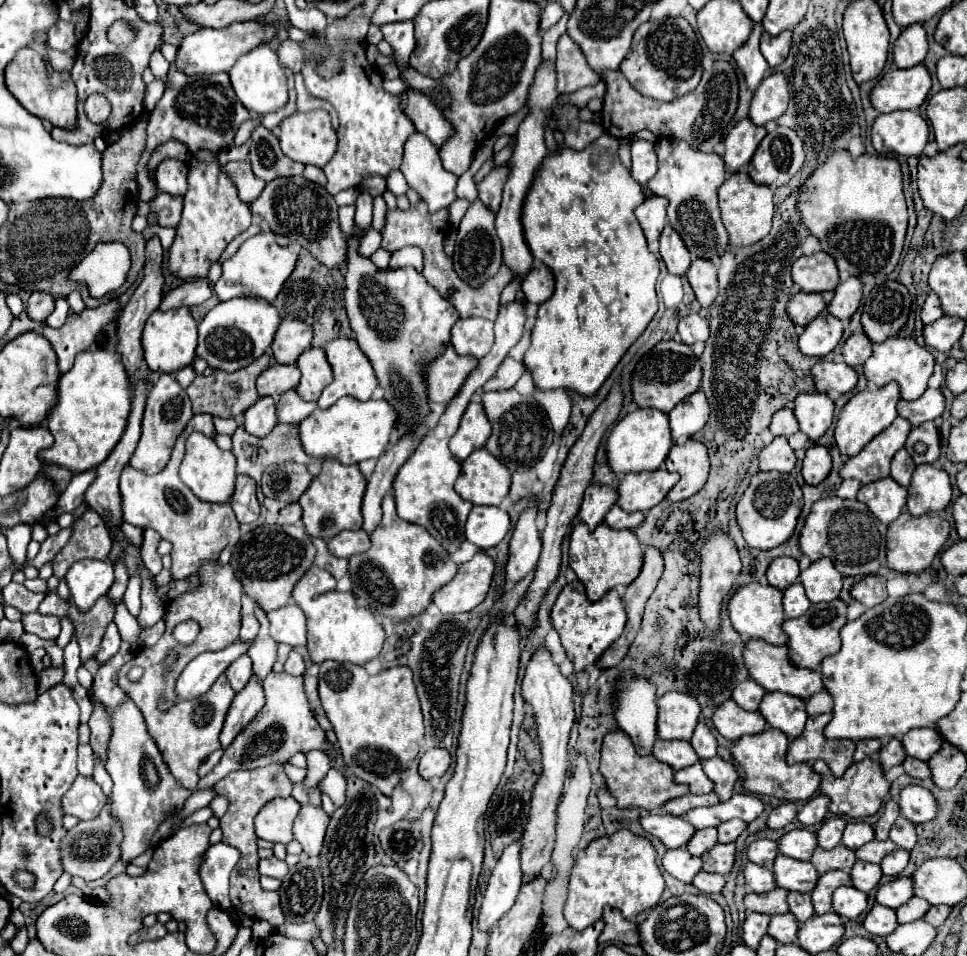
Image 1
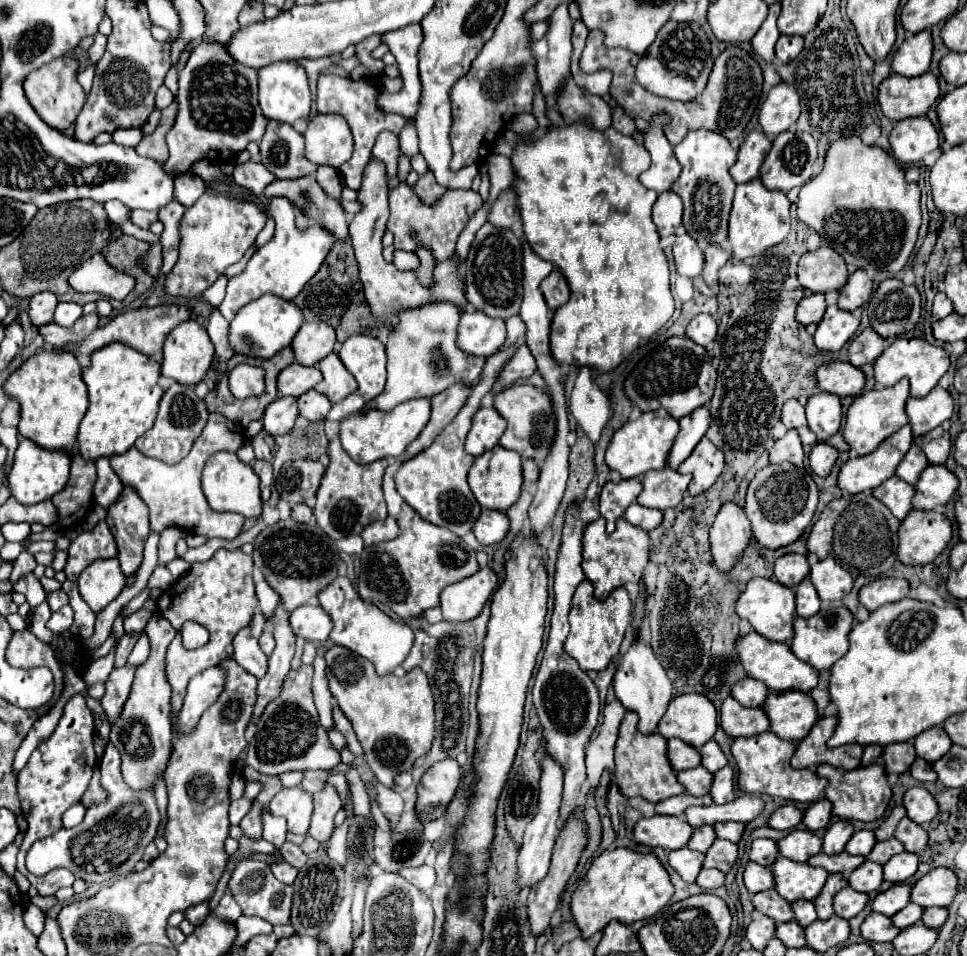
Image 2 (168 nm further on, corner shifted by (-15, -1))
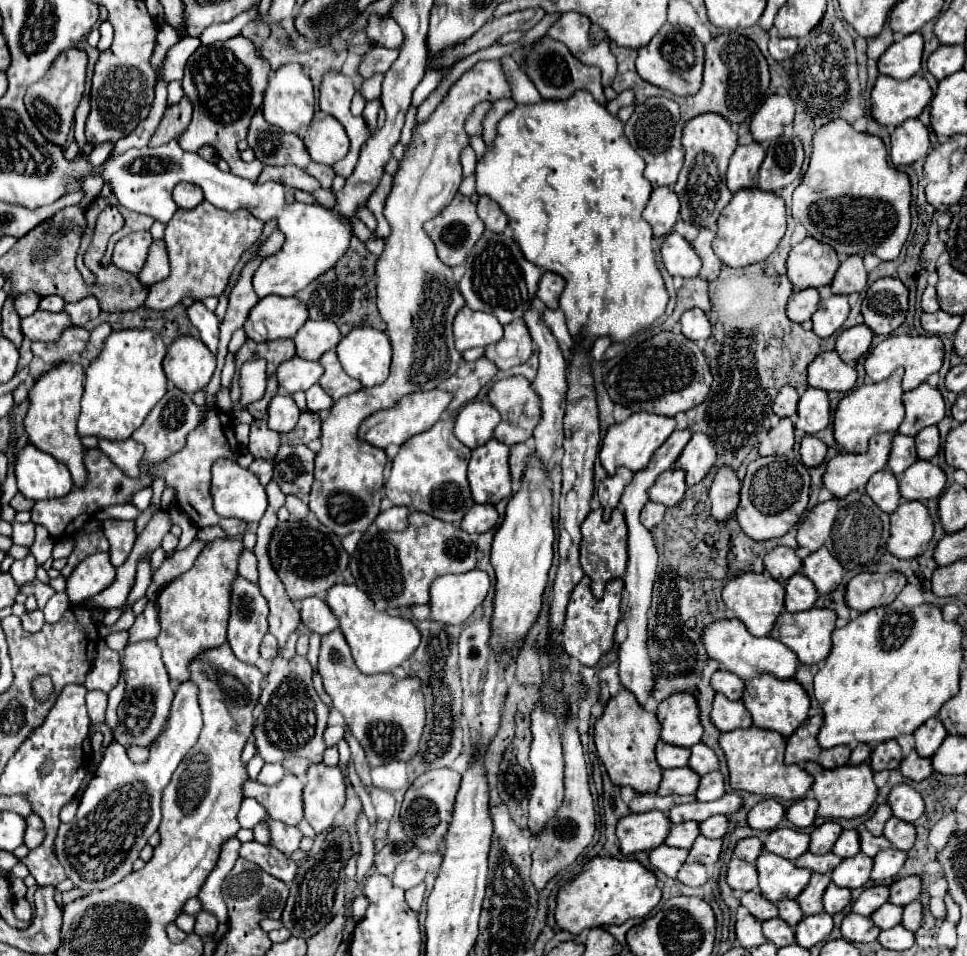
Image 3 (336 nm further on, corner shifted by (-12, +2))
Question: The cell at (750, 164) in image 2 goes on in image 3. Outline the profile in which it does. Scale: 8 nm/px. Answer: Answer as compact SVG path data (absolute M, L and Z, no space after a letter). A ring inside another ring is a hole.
M756 141L750 145L738 145L730 159L730 167L726 173L728 189L736 193L738 189L754 187L754 177L758 175L758 169L764 157L766 157L766 151Z

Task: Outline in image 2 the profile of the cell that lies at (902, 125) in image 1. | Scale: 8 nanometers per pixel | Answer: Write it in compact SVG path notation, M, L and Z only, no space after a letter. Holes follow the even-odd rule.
M905 118L891 130L889 142L897 162L913 164L939 146L939 136L927 118Z

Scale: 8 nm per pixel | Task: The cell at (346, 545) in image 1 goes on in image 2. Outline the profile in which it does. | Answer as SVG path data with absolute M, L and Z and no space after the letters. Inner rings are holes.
M387 516L385 520L379 520L379 522L373 522L369 524L365 530L363 530L363 540L365 540L365 546L371 546L371 544L377 544L377 542L385 542L385 540L393 540L397 538L399 534L399 526L397 526L397 520L393 516Z

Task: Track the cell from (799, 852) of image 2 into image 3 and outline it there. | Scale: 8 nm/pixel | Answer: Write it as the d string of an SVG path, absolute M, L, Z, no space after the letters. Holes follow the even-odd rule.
M790 827L774 829L764 841L766 851L780 855L784 859L790 859L790 861L804 855L808 851L808 845L810 845L810 835L806 831L790 829Z

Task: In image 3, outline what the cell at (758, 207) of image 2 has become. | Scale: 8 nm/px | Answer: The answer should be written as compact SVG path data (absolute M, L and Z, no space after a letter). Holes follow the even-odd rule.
M740 189L732 195L732 201L718 217L718 231L712 243L714 253L722 263L730 267L746 267L766 259L780 243L786 233L786 203L780 195L772 191Z

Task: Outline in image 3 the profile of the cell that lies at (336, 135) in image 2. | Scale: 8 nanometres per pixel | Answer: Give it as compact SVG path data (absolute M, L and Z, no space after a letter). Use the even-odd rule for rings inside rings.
M326 115L324 119L314 119L308 125L308 131L304 135L304 145L312 157L312 161L340 161L346 157L350 141L340 125L332 115Z

